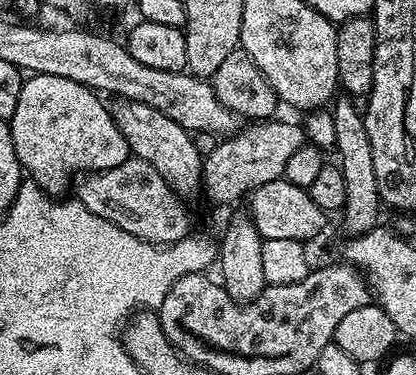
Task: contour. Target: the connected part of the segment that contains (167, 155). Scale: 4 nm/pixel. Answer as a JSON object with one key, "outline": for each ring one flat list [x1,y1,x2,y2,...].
{"outline":[[114,100,111,105,113,122,119,127,123,139,127,139,132,156,146,160,159,171,159,175,182,199,189,199,202,192,202,150,197,150,194,134,188,129,179,127,175,119,167,119,163,111,155,111,155,107,147,107,147,103]]}

